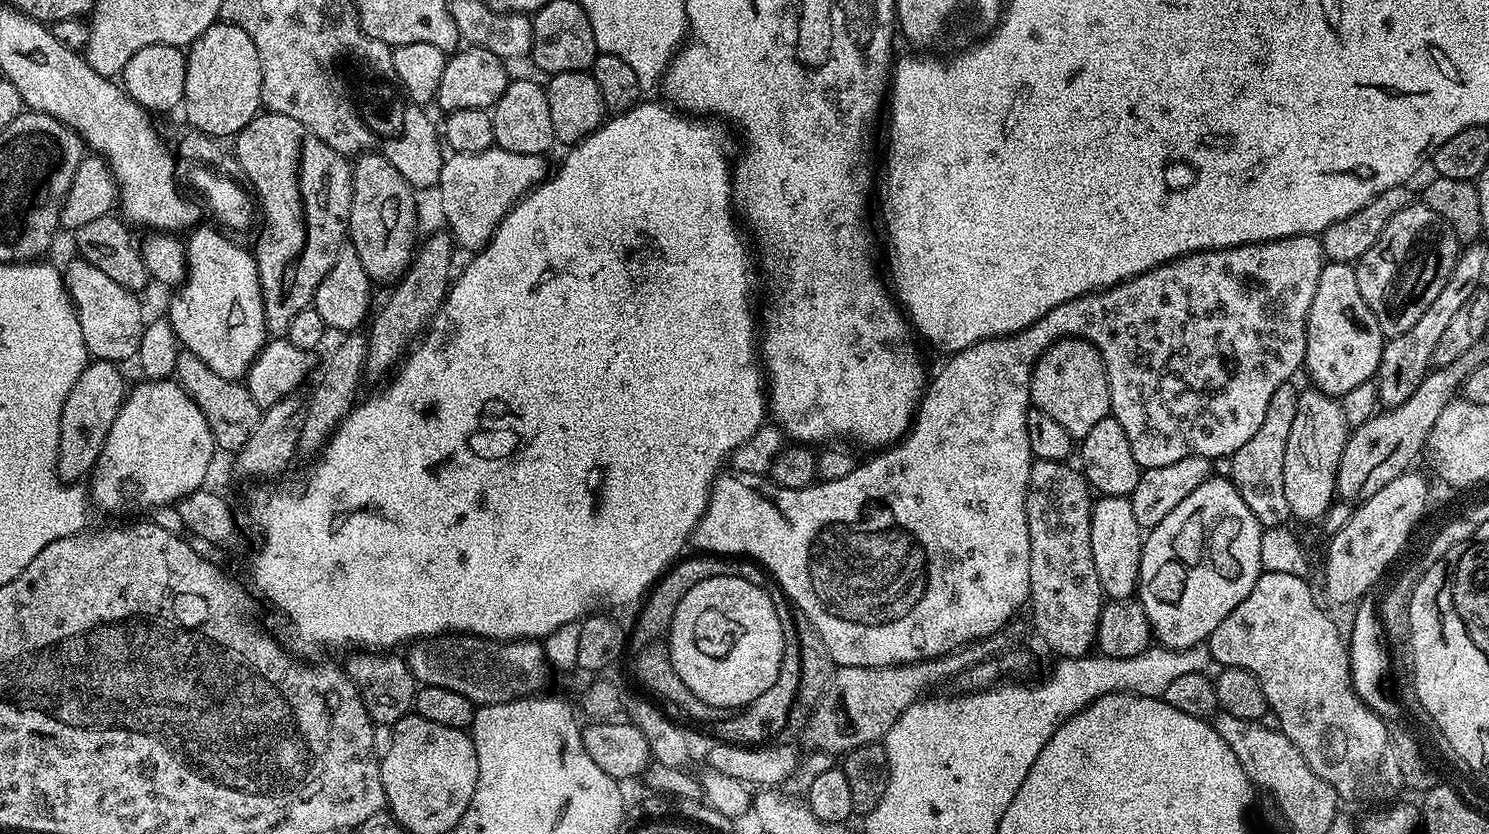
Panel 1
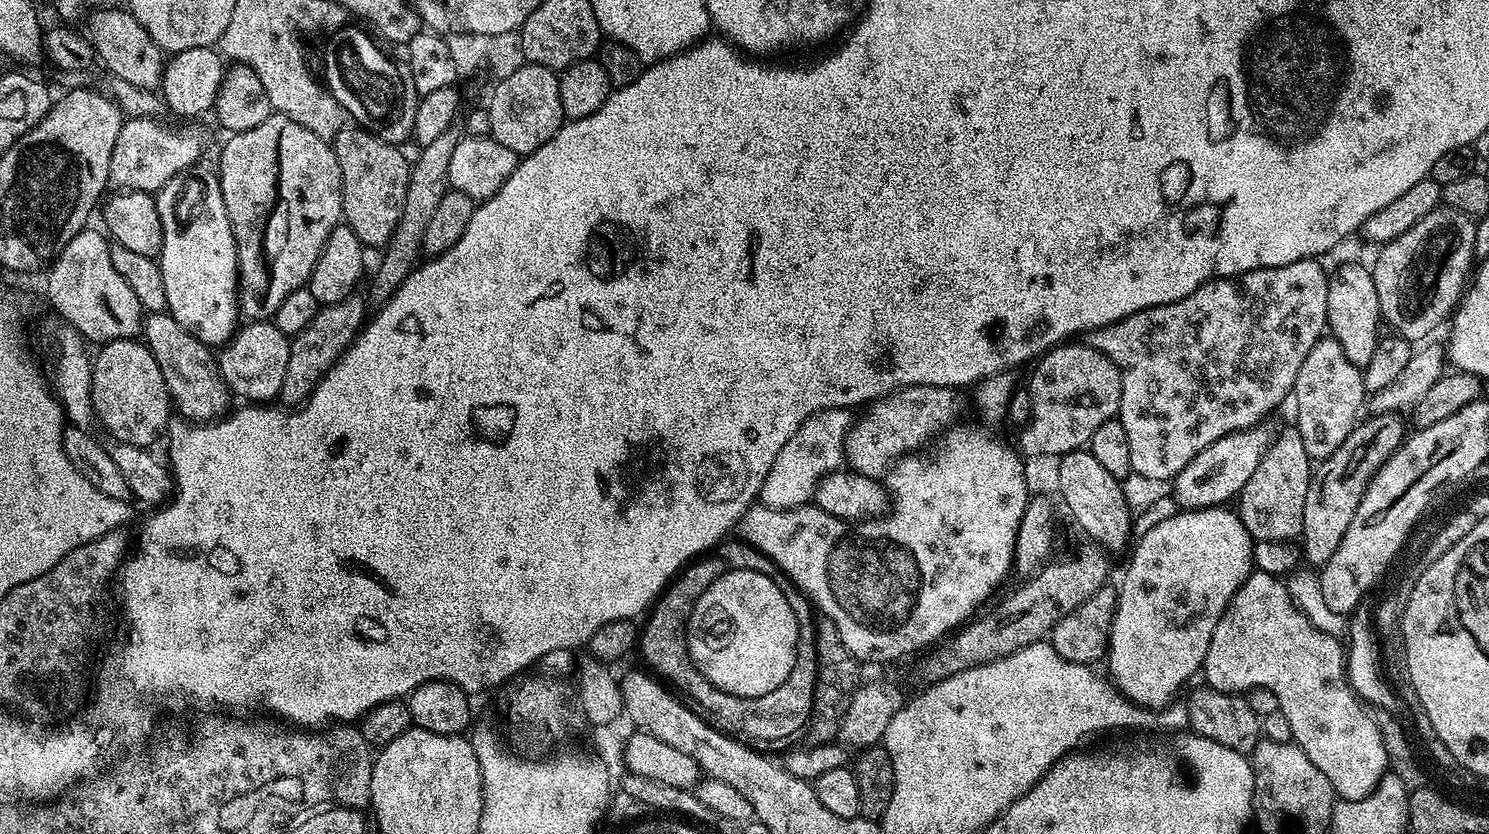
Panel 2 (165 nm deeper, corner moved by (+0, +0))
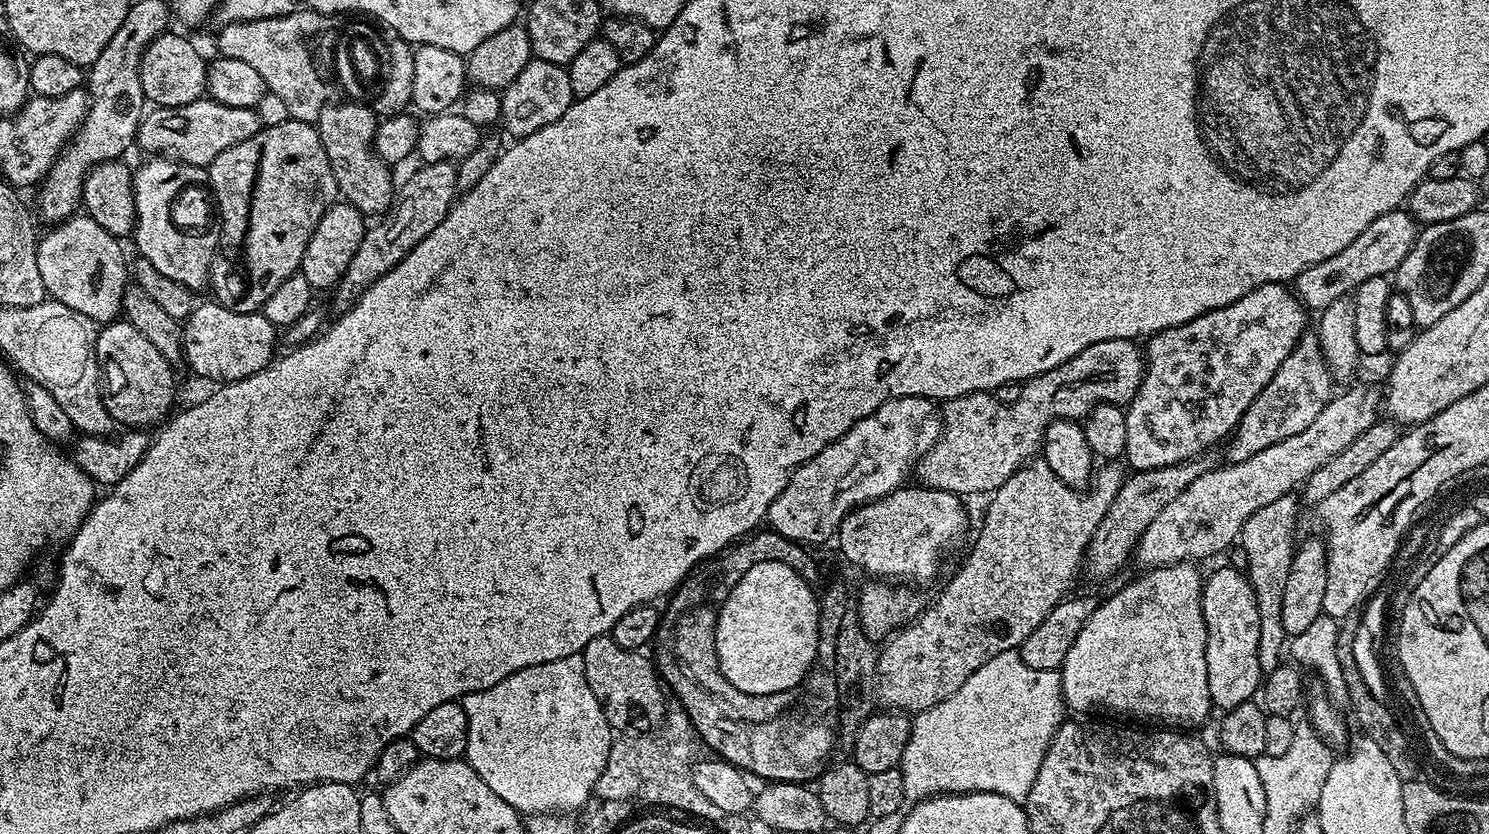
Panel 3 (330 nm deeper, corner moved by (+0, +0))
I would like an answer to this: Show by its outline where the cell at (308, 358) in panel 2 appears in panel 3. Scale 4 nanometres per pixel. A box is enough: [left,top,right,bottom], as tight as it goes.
[332,161,457,313]

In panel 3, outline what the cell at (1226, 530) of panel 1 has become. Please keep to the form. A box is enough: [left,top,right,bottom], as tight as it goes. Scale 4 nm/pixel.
[1060,563,1214,730]

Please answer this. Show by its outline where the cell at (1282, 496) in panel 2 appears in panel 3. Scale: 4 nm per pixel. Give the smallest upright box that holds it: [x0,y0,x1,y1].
[1238,495,1302,674]

